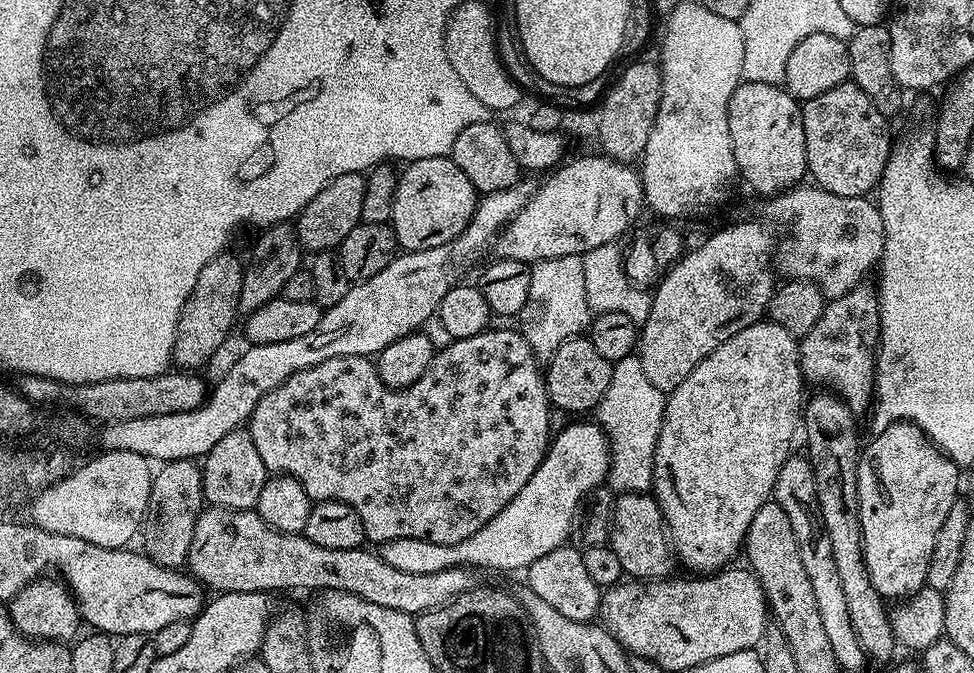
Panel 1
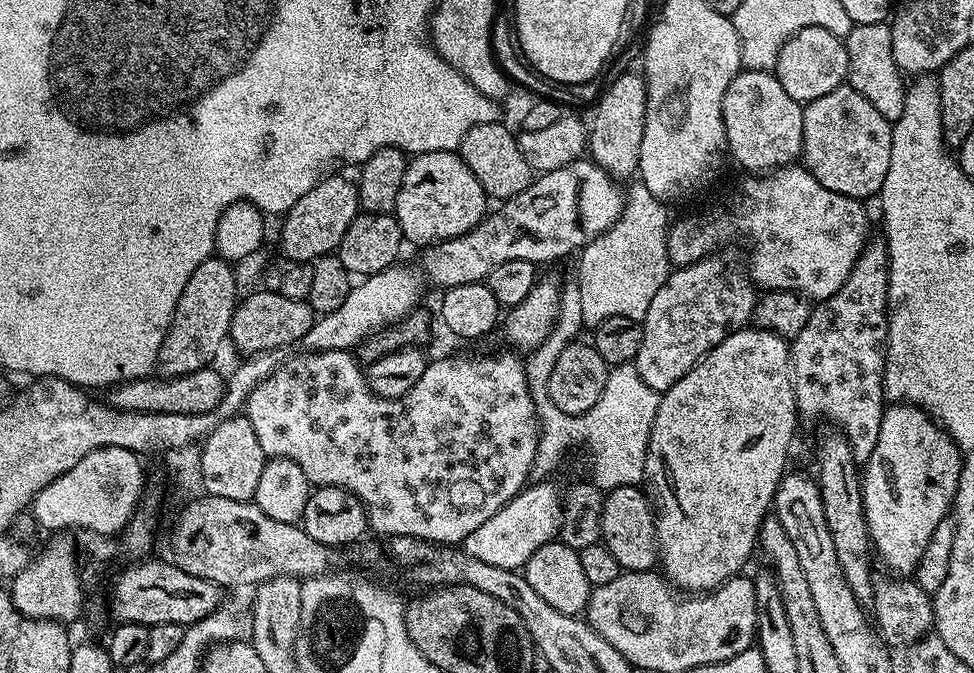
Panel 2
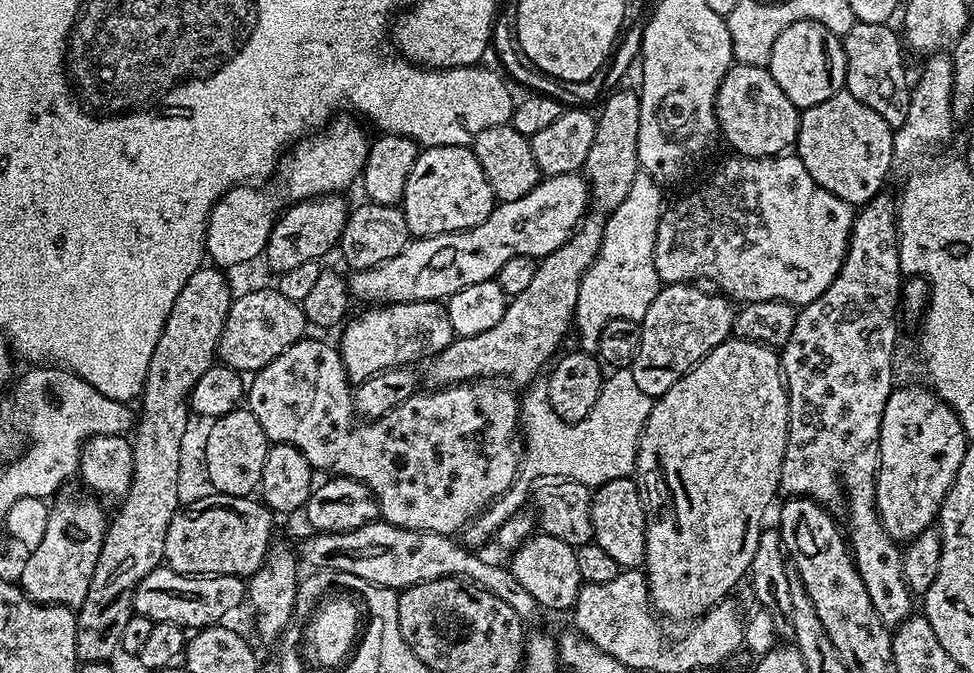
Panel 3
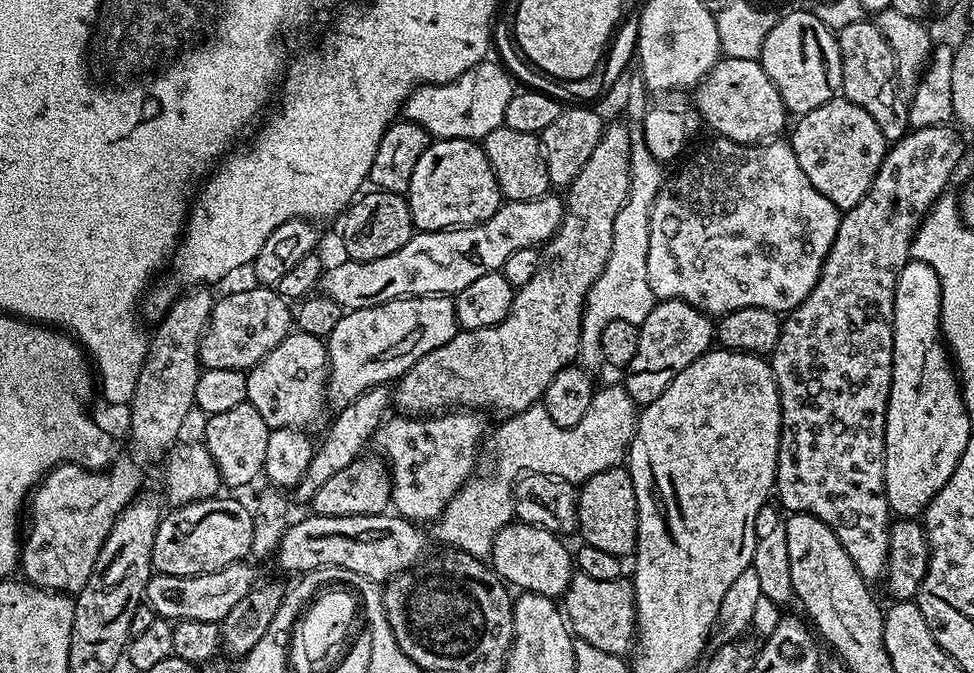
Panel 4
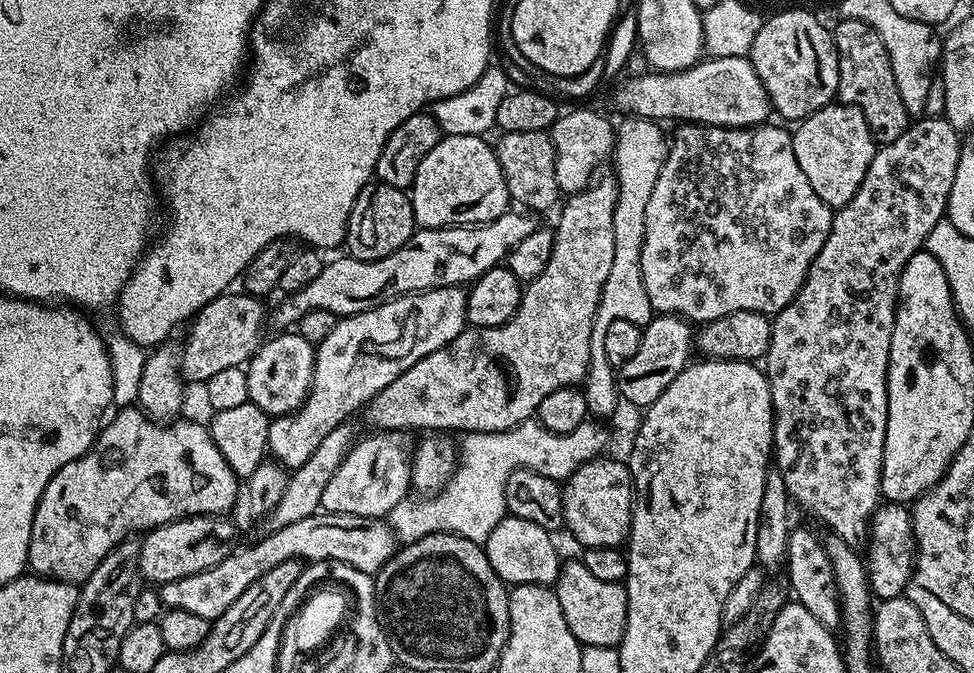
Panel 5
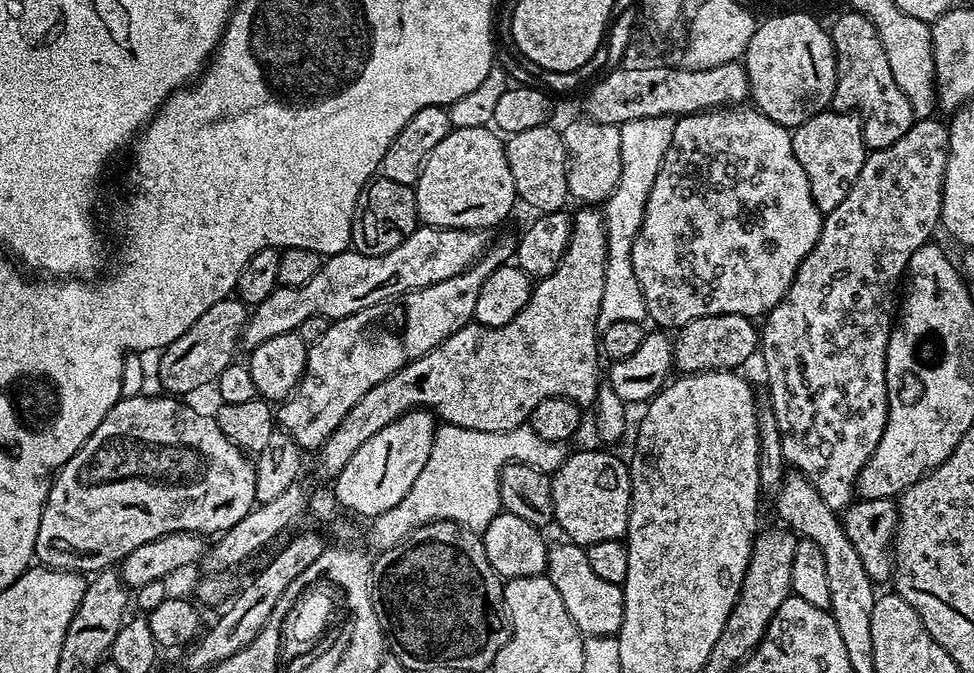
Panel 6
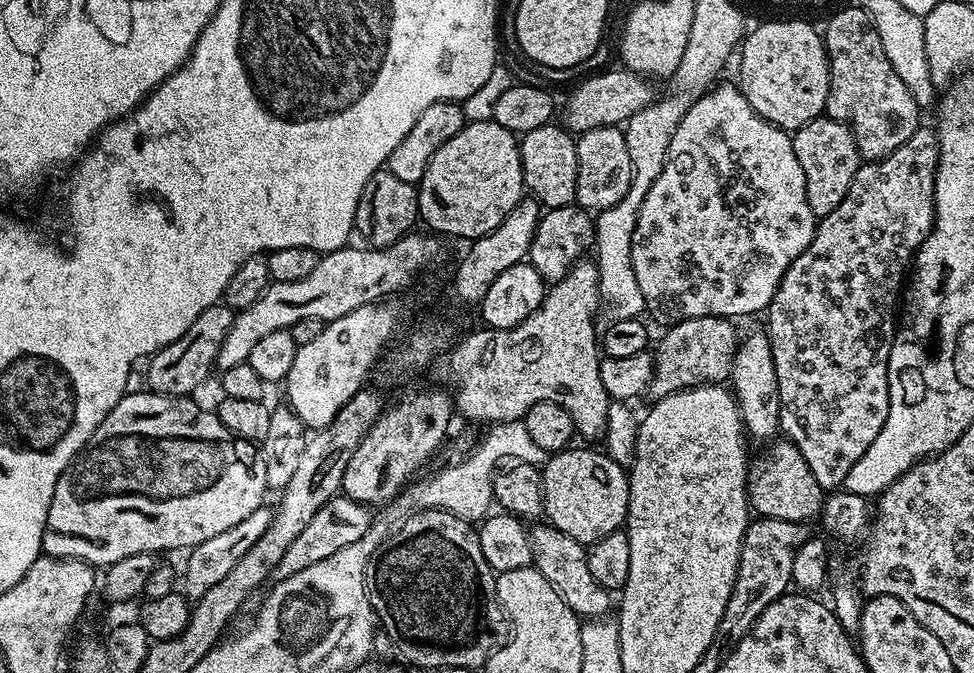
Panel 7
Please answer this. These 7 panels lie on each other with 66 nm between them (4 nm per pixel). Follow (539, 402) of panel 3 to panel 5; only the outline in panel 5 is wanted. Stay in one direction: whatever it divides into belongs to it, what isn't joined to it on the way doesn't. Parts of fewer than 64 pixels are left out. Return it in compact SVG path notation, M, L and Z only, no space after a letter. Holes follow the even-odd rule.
M535 419L523 420L517 428L511 428L505 432L469 432L461 435L458 440L458 463L452 470L451 476L444 481L440 491L433 492L427 498L405 498L394 506L394 510L388 513L386 520L398 533L401 545L412 544L418 538L426 538L426 534L438 534L449 532L462 538L470 538L470 542L484 545L490 538L490 530L502 522L502 518L508 512L506 506L506 478L515 468L529 468L535 472L542 472L551 480L565 481L578 466L597 459L600 452L608 444L608 432L605 425L600 422L586 422L578 426L570 434L554 434L546 430Z

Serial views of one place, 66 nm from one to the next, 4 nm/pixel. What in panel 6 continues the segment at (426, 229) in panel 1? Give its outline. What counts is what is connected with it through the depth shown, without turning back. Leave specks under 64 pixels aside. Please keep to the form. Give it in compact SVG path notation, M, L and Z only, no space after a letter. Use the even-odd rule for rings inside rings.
M491 127L453 128L434 146L430 158L426 158L422 174L416 183L416 214L425 225L433 228L470 228L489 230L500 224L518 204L514 177L510 174L510 162L506 160L505 141Z

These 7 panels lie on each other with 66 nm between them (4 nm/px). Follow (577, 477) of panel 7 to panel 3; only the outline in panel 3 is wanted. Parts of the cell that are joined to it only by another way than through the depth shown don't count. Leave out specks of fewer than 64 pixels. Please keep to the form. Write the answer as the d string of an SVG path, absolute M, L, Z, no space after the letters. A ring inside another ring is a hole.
M614 478L614 482L606 482L601 488L595 489L592 493L592 509L590 510L592 519L592 539L614 562L620 564L621 569L636 570L643 565L646 554L646 522L644 517L644 500L640 497L640 485L632 478Z

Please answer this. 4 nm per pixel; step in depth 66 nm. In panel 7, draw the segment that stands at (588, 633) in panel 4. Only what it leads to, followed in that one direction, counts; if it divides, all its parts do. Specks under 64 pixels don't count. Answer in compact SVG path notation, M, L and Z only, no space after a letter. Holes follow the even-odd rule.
M551 526L544 528L533 527L530 535L532 537L532 564L558 590L558 594L581 618L604 618L609 615L608 607L613 607L609 589L594 582L594 574L590 574L588 565L588 548L579 544L570 534L562 534L562 530ZM536 528L536 529L535 529Z

